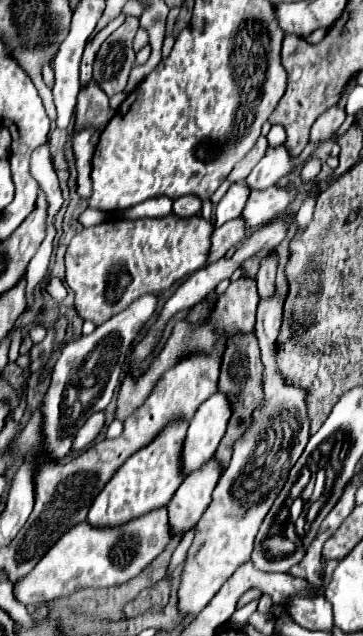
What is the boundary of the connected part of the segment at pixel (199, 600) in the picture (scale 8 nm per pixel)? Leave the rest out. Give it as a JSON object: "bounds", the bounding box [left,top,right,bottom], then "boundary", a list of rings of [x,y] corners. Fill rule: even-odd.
{"bounds":[177,292,307,616],"boundary":[[[275,292],[273,296],[261,300],[257,306],[255,336],[259,340],[261,360],[265,366],[265,374],[263,374],[265,400],[263,400],[263,406],[255,412],[255,418],[253,418],[253,424],[249,426],[249,430],[235,442],[231,464],[219,478],[217,488],[213,490],[213,500],[211,500],[209,508],[205,510],[203,518],[199,520],[199,524],[195,526],[195,538],[187,552],[187,562],[185,562],[179,592],[177,592],[179,612],[185,616],[197,616],[209,604],[209,600],[219,592],[219,588],[233,574],[233,570],[249,560],[259,524],[263,522],[263,518],[269,512],[271,504],[275,502],[277,494],[281,492],[291,466],[295,464],[295,460],[299,458],[299,454],[305,448],[303,446],[307,440],[305,438],[307,412],[305,412],[305,402],[303,402],[305,390],[287,386],[283,382],[283,376],[279,376],[279,372],[275,372],[275,340],[277,340],[277,334],[281,328],[283,302],[285,302],[285,296],[281,292]],[[287,410],[295,410],[295,420],[299,424],[297,432],[289,424],[291,412],[287,412]]]}

